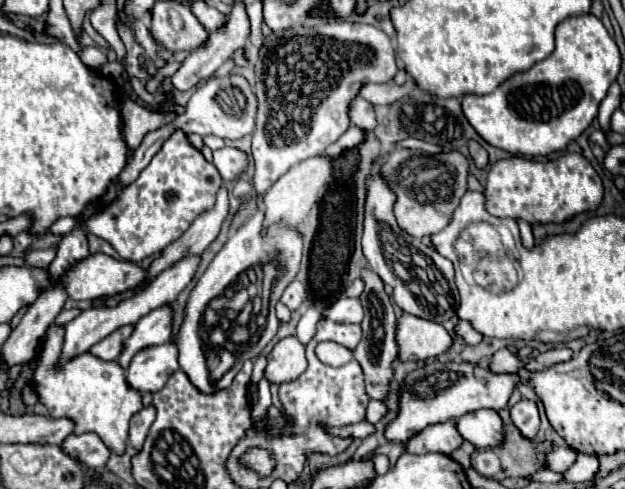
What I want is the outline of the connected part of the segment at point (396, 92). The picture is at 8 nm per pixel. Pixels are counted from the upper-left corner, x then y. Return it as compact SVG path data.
M406 80L402 86L396 84L368 84L362 88L362 96L372 104L392 104L394 100L400 100L402 96L410 94L416 88L414 80Z

